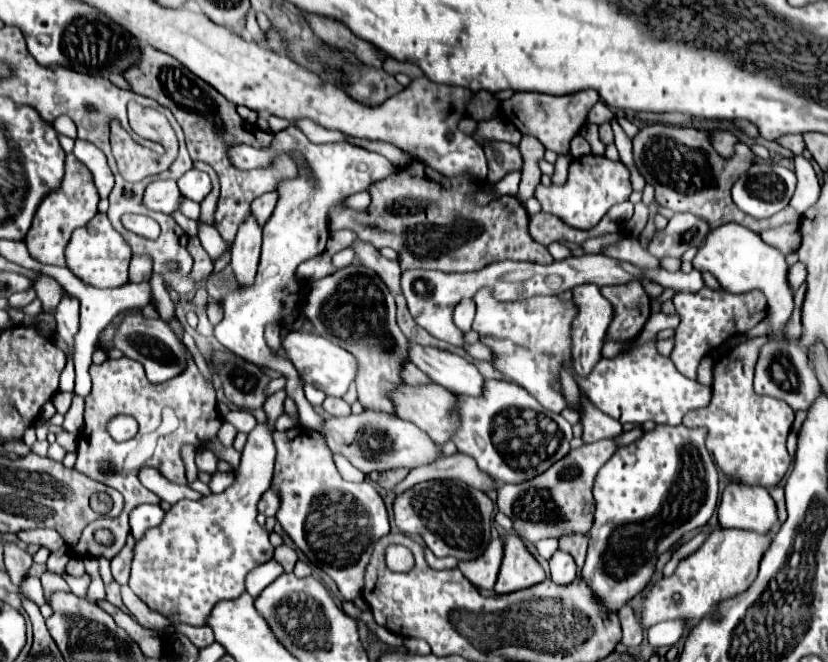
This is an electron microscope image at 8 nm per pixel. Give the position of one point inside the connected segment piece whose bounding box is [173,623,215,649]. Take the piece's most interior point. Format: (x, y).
(200, 636)

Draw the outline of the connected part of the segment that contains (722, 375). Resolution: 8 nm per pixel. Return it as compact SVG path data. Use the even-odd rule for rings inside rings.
M767 335L751 337L745 343L733 347L729 355L721 357L713 365L713 395L711 403L703 409L695 409L683 417L687 427L707 427L707 449L713 453L715 463L725 475L739 479L741 483L753 483L761 487L775 487L789 471L791 457L787 453L787 435L791 431L795 413L787 403L757 395L753 391L753 371L759 347L767 341Z

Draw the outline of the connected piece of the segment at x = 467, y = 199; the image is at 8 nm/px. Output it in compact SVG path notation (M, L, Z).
M413 159L403 169L397 169L395 175L387 179L375 181L367 193L371 195L371 205L367 211L353 211L341 207L341 203L329 213L329 227L331 229L351 229L357 233L359 239L373 243L377 249L391 247L397 251L397 259L403 271L407 269L435 269L443 273L467 273L479 271L495 261L513 259L513 261L531 261L531 263L551 263L553 257L549 255L545 245L539 245L527 235L527 211L519 199L513 195L503 195L487 205L473 203L475 193L489 189L491 183L471 183L471 179L447 179L439 175L439 171L431 171L419 159Z

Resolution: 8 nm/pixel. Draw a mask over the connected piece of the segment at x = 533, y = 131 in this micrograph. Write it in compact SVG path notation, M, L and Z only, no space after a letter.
M585 89L563 97L545 95L545 93L515 93L511 99L501 101L501 111L519 129L521 135L537 137L545 145L545 149L557 155L569 155L571 139L581 131L587 113L597 101L599 101L599 93L593 89Z

